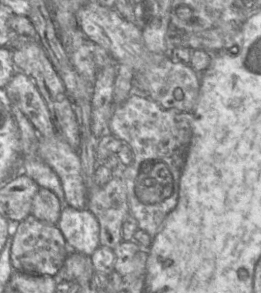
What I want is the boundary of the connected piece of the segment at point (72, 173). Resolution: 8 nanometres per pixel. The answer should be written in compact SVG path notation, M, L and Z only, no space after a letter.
M38 135L38 153L42 160L56 173L64 190L67 204L77 210L86 209L87 188L83 181L83 171L79 154L60 136L45 138Z

